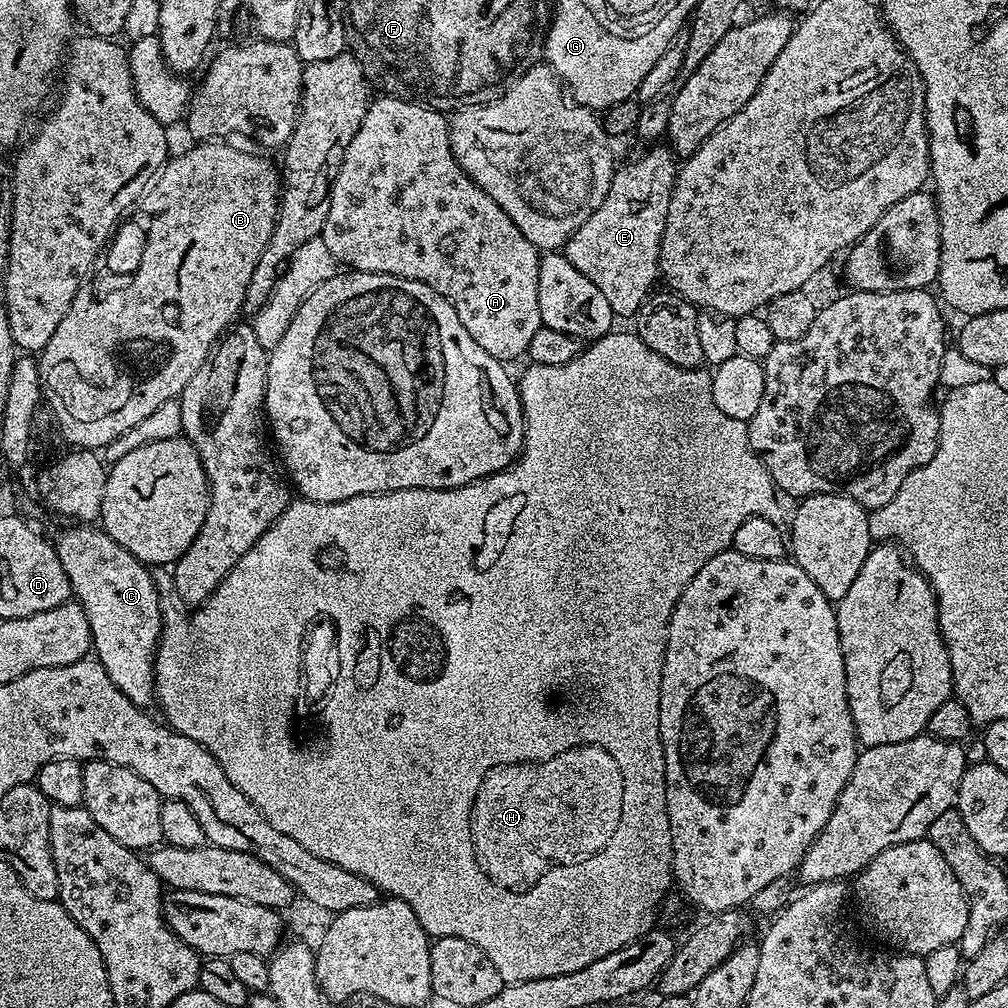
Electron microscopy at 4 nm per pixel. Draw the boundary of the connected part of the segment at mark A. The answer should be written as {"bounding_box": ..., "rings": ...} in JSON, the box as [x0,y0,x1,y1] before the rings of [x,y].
{"bounding_box":[322,94,542,362],"rings":[[[383,94],[377,97],[377,100],[375,97],[369,103],[366,118],[362,118],[362,126],[358,126],[358,134],[350,138],[350,146],[346,146],[342,158],[342,166],[338,174],[332,178],[332,189],[328,195],[330,210],[326,214],[326,226],[322,233],[326,247],[330,249],[330,254],[334,254],[337,265],[345,269],[390,274],[428,284],[430,290],[442,294],[442,298],[446,298],[446,302],[454,306],[454,314],[458,314],[462,326],[466,326],[466,334],[470,334],[470,338],[474,338],[474,342],[478,342],[478,346],[482,346],[486,354],[501,362],[523,357],[528,351],[534,334],[542,327],[538,310],[538,270],[541,253],[532,245],[530,238],[526,238],[526,234],[522,234],[522,230],[518,230],[518,226],[510,222],[510,214],[506,214],[506,210],[502,210],[502,206],[498,206],[498,202],[494,202],[494,198],[490,198],[490,194],[486,194],[486,190],[482,190],[482,186],[474,183],[458,166],[448,137],[450,120],[443,111],[415,100],[400,100],[396,96]]]}

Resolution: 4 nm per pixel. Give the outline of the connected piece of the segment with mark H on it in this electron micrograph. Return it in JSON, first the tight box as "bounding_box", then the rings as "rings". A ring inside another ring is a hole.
{"bounding_box":[472,750,626,896],"rings":[[[608,750],[572,752],[538,770],[512,768],[494,772],[476,804],[476,846],[472,846],[476,873],[497,892],[526,896],[545,876],[557,872],[552,870],[554,864],[576,860],[579,867],[580,863],[596,859],[607,851],[620,830],[626,790],[620,760]]]}

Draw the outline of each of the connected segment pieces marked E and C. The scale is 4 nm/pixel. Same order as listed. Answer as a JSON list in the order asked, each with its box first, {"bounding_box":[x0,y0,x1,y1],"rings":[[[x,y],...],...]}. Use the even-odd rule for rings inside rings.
[{"bounding_box":[562,147,678,317],"rings":[[[649,147],[649,152],[613,171],[610,190],[602,206],[574,230],[562,249],[570,266],[574,266],[578,274],[586,274],[586,278],[606,294],[606,302],[610,302],[617,317],[635,317],[657,287],[660,276],[662,234],[676,185],[678,160],[671,147],[658,147]]]},{"bounding_box":[54,526,164,709],"rings":[[[70,526],[65,532],[54,536],[54,547],[66,578],[72,583],[72,595],[82,606],[90,622],[92,635],[91,651],[95,659],[110,674],[110,680],[130,702],[147,709],[148,703],[156,700],[156,647],[160,645],[160,633],[164,630],[164,608],[160,604],[160,592],[156,589],[156,580],[151,576],[149,565],[143,564],[130,550],[118,546],[96,526]]]}]

